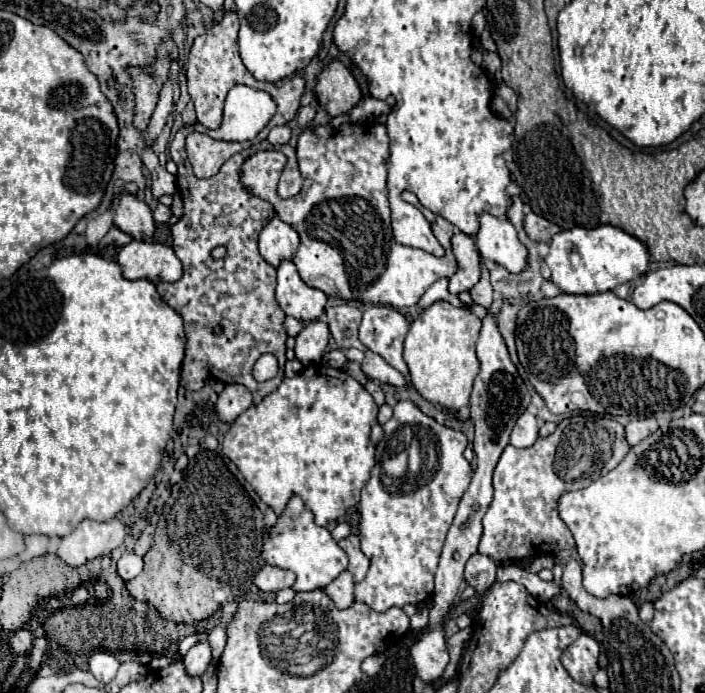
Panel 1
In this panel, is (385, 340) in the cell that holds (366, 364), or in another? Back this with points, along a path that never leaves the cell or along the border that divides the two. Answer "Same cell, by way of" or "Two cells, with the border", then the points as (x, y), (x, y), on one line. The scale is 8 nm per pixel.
Two cells, with the border (368, 350), (378, 353), (391, 367), (400, 371), (407, 385)

